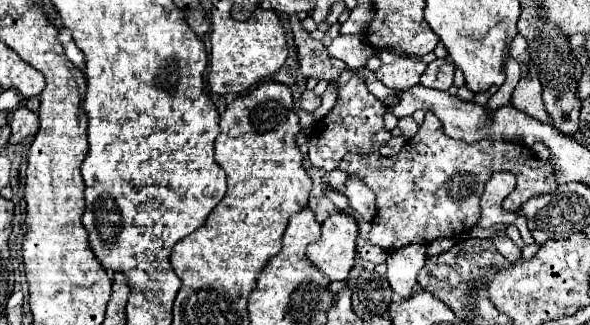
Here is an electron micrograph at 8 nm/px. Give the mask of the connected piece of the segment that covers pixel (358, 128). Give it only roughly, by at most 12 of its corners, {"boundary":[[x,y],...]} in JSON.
{"boundary":[[343,71],[337,103],[311,165],[333,171],[347,151],[379,151],[391,139],[387,109],[361,77]]}

